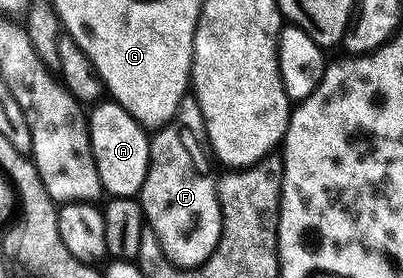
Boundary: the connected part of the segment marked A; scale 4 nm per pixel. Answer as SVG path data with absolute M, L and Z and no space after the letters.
M101 101L88 112L87 122L91 149L95 157L95 169L99 169L99 181L106 196L128 199L140 192L149 168L149 140L146 128L140 127L123 109L112 101Z

